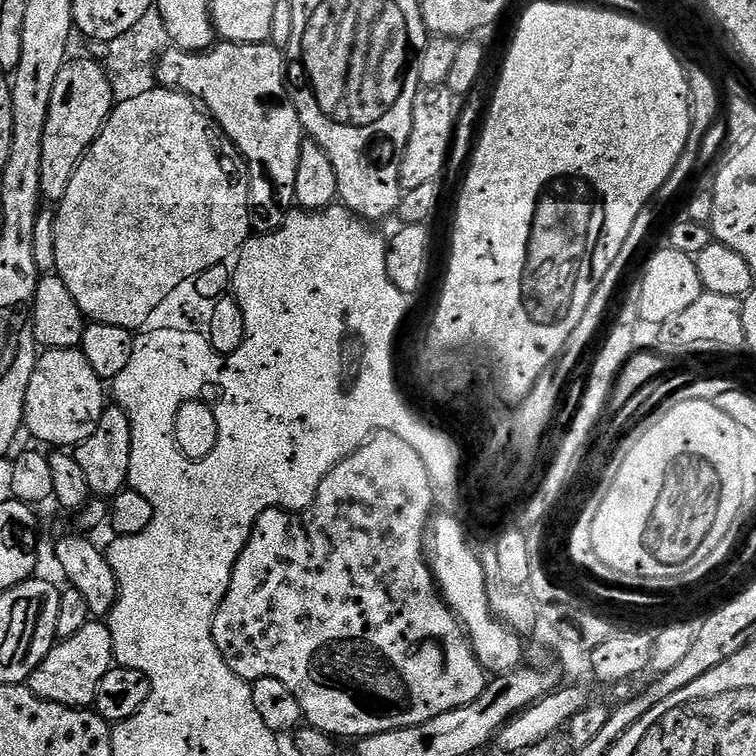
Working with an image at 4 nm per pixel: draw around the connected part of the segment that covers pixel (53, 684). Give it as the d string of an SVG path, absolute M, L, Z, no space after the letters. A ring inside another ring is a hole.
M90 622L74 634L74 638L66 638L53 644L52 649L42 658L26 683L38 698L58 702L71 708L91 709L96 703L98 682L106 678L106 674L114 667L112 639L107 623Z

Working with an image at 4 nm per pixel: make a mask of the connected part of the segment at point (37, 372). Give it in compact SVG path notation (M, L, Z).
M50 348L41 351L36 358L34 374L30 374L30 386L26 386L24 423L33 441L53 444L56 450L72 450L81 444L98 426L106 407L105 381L94 374L94 366L86 362L79 348Z

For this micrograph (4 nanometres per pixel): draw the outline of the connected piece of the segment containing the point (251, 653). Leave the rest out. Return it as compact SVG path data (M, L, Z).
M382 432L373 436L371 440L367 440L354 454L350 454L342 462L338 462L338 466L334 466L330 470L330 474L326 474L326 478L322 478L322 486L318 486L318 494L314 498L314 502L309 508L305 508L303 512L297 514L295 512L286 512L282 508L267 508L256 520L254 530L250 534L250 538L238 558L238 562L232 567L232 577L230 578L228 593L224 601L221 602L220 609L216 612L215 618L212 620L212 637L222 654L222 658L226 662L226 666L230 666L230 670L234 670L234 674L238 674L238 678L249 682L269 676L270 678L278 678L278 682L290 686L294 698L298 698L298 702L300 703L300 711L303 719L311 727L327 732L333 738L341 738L340 736L363 738L389 732L390 730L398 730L399 728L418 726L422 722L430 722L430 718L438 718L438 714L446 714L446 710L454 710L458 706L473 704L484 693L486 669L478 662L476 652L472 649L472 641L469 640L468 633L464 631L463 624L457 620L455 612L444 603L444 597L440 595L440 589L436 586L436 581L430 567L430 560L426 555L426 537L429 535L430 521L434 516L432 503L435 502L436 495L438 495L437 489L432 483L430 474L426 474L426 466L418 454L418 450L414 450L408 443L402 442L402 438L398 438L398 434Z

